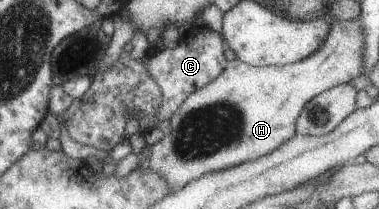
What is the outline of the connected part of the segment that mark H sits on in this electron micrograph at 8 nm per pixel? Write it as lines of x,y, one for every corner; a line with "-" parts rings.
358,18
353,21
343,21
342,23
333,22
330,26
328,36
325,38
325,41
322,43
322,46
311,54
308,58
304,60
287,64
284,66
265,66
265,67
251,67
243,62
240,62
238,59
228,61
226,66
221,70
221,73
208,84
205,84
202,88
191,92
183,103
179,106
179,109
170,117
171,132
165,134
161,140
155,142
153,146
145,145
145,148
137,154
138,164
137,168
139,169
150,169
151,173
157,174
161,179
164,179
166,186
171,191
178,191
181,189
187,182
196,180
202,175
223,171
238,165
241,165
245,162
250,162
260,158
261,156
269,154
278,148
283,142
286,142
288,139
291,139
295,133
295,122
297,121
297,116
301,113
303,106
312,97
318,96
321,92
327,91
332,87
341,85
342,83
349,83
352,78
357,77
362,72
362,33
360,32
360,21

